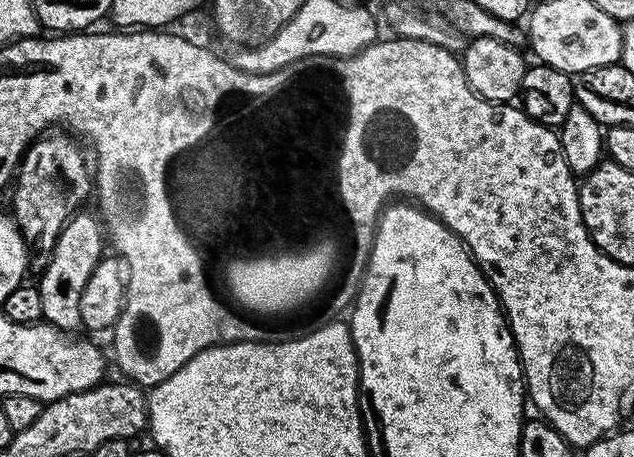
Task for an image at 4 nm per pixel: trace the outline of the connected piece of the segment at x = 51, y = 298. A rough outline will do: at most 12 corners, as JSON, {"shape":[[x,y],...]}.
{"shape":[[75,214],[36,283],[42,319],[82,327],[80,297],[104,257],[100,219]]}

